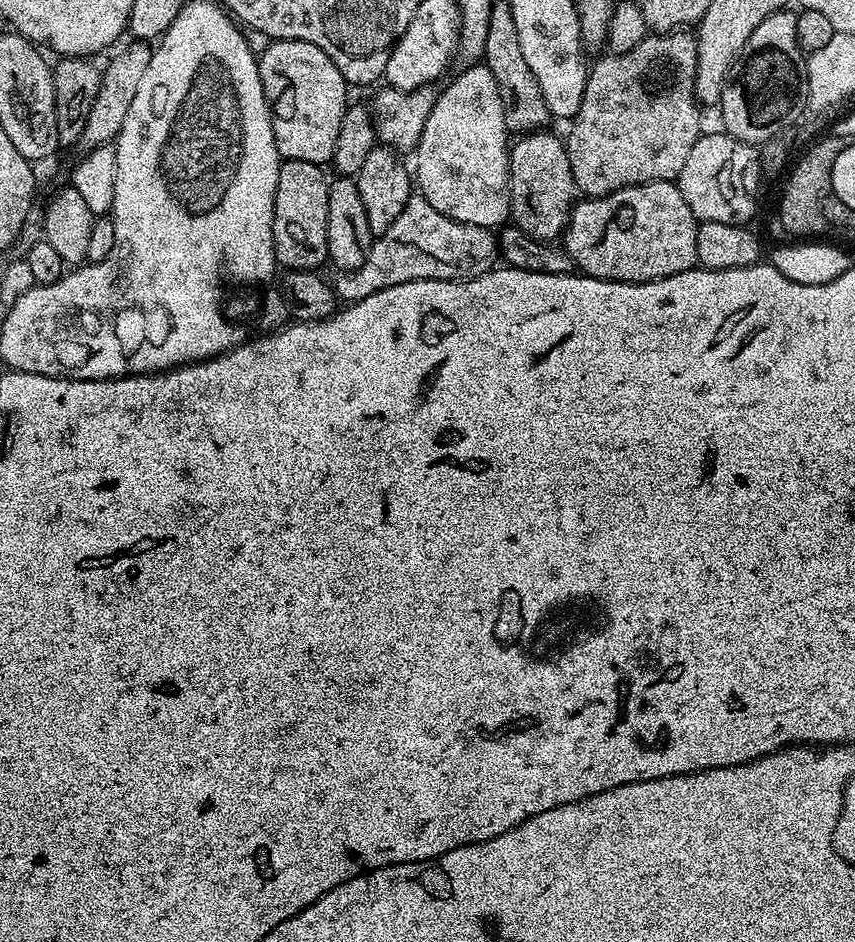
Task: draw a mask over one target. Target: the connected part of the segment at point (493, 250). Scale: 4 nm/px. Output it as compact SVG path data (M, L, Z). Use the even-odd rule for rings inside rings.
M414 194L409 198L402 214L398 214L398 218L394 218L394 226L390 226L390 230L386 230L386 234L373 239L368 256L362 262L362 266L355 268L352 272L337 275L334 287L336 295L341 301L355 302L370 294L378 294L378 290L386 290L390 286L398 286L402 282L411 280L473 280L492 271L497 264L498 240L493 229L456 221L436 210L426 197Z

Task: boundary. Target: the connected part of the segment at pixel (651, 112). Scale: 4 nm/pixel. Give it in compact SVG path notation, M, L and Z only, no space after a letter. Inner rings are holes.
M688 30L649 34L634 46L634 50L626 50L626 54L617 56L604 54L596 65L591 65L582 106L578 106L570 121L572 129L566 135L570 170L577 193L595 198L633 188L636 184L675 181L682 166L686 166L686 158L690 158L690 150L694 150L694 142L702 135L702 112L695 90L696 37Z

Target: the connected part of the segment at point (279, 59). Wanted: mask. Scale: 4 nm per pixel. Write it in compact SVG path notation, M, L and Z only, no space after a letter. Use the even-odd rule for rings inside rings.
M272 40L267 50L259 53L258 63L262 86L272 110L272 129L281 157L284 160L301 160L318 165L331 161L334 146L338 142L338 130L350 103L350 85L344 81L338 66L334 66L323 48L305 40Z

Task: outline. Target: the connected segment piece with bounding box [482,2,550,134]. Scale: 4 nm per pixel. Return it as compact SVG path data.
M493 3L482 60L497 83L507 131L512 134L527 134L547 129L550 113L546 106L546 98L542 98L538 78L534 78L530 66L526 63L526 57L522 54L522 45L518 42L518 26L514 26L514 14L507 3Z

